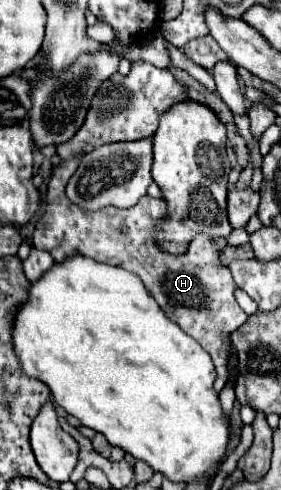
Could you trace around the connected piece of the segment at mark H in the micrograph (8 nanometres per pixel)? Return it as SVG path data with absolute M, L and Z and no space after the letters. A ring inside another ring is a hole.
M74 155L74 159L66 159L58 167L52 167L44 213L36 223L32 237L34 247L50 251L54 261L62 261L68 255L82 253L96 261L112 263L124 267L126 271L136 273L144 281L150 295L166 311L166 315L210 353L218 373L214 389L216 393L220 393L228 381L226 355L230 345L226 337L248 319L248 315L240 309L240 305L234 299L236 283L232 281L230 269L220 261L220 251L224 245L228 245L226 239L214 239L212 235L196 235L190 241L186 253L170 255L156 241L160 223L166 221L168 217L166 201L154 199L150 195L144 195L130 209L118 207L102 207L98 211L80 209L64 193L64 187L70 181L72 173L78 169L80 159L82 159L80 155ZM122 227L126 227L126 233L122 231Z

